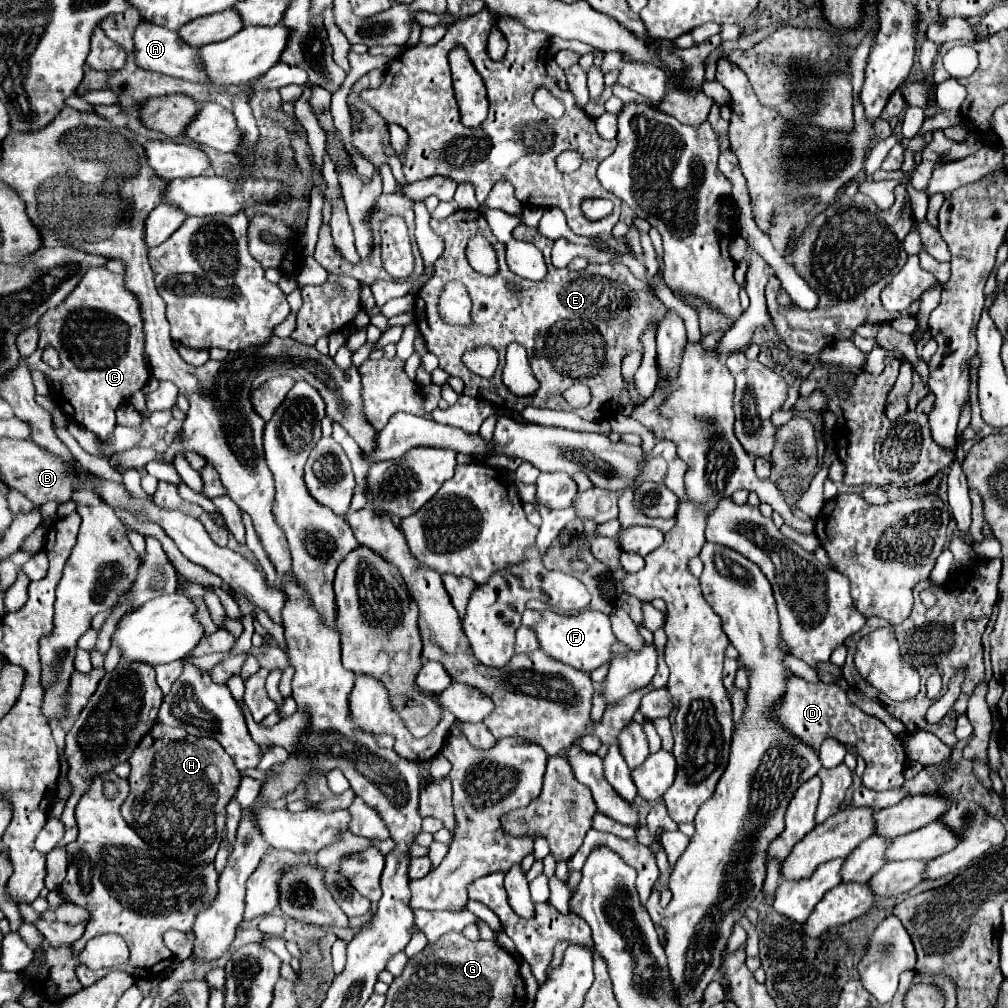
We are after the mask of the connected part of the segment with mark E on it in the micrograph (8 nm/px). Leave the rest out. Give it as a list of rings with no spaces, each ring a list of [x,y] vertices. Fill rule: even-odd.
[[[456,210],[448,218],[430,220],[432,230],[444,238],[446,250],[440,260],[434,264],[436,274],[426,286],[418,292],[414,304],[414,316],[420,334],[426,340],[428,352],[436,354],[440,360],[440,368],[446,370],[450,376],[458,376],[464,380],[466,388],[464,394],[474,398],[484,398],[502,408],[522,410],[524,406],[536,408],[552,408],[552,410],[566,410],[576,412],[584,420],[608,420],[612,418],[612,406],[620,398],[624,388],[624,380],[620,374],[620,360],[628,350],[640,350],[640,334],[644,332],[650,320],[662,320],[662,312],[666,306],[648,292],[646,282],[634,278],[634,274],[616,262],[610,264],[590,264],[580,272],[572,272],[568,268],[554,268],[548,260],[548,274],[538,280],[538,284],[524,284],[526,278],[516,276],[506,264],[506,244],[498,242],[486,222],[486,218],[478,210]],[[474,234],[486,236],[496,254],[500,270],[494,276],[482,276],[476,272],[466,260],[466,242]],[[450,280],[462,282],[470,296],[472,296],[472,320],[474,326],[452,326],[446,324],[438,314],[438,296]],[[514,280],[522,286],[522,292],[512,294],[506,288],[506,282]],[[510,342],[518,342],[528,352],[528,362],[540,388],[530,398],[516,398],[502,382],[502,368],[504,368],[504,354]],[[478,346],[490,346],[498,352],[500,364],[492,378],[480,378],[470,372],[464,362],[462,354],[474,350]],[[574,382],[582,382],[592,390],[592,402],[586,408],[572,408],[562,392],[570,388]]]

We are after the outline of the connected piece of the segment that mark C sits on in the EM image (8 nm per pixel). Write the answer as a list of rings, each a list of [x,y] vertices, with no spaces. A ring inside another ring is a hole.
[[[102,266],[90,268],[78,286],[56,306],[50,308],[40,320],[38,320],[38,330],[40,330],[40,340],[38,340],[38,350],[26,358],[24,362],[28,368],[44,372],[54,388],[52,388],[52,400],[58,404],[58,408],[70,416],[74,422],[80,426],[88,428],[102,440],[110,440],[114,426],[116,426],[116,408],[124,402],[130,400],[132,392],[144,388],[144,384],[150,378],[146,356],[144,356],[144,340],[142,340],[142,320],[138,314],[138,300],[134,294],[126,292],[122,284],[122,276],[114,276]],[[46,346],[54,346],[60,354],[62,366],[58,370],[52,370],[48,364],[42,362],[42,350]]]

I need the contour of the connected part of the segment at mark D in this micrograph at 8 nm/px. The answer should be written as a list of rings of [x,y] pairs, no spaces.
[[[792,674],[786,678],[786,692],[782,696],[782,704],[778,704],[772,712],[776,722],[782,722],[784,730],[792,736],[800,738],[806,746],[816,750],[816,736],[836,738],[844,746],[854,746],[858,754],[866,760],[864,786],[876,792],[900,788],[904,784],[904,764],[906,754],[902,742],[874,716],[864,714],[860,708],[852,706],[846,698],[846,690],[834,684],[822,682],[806,682],[804,678]]]

